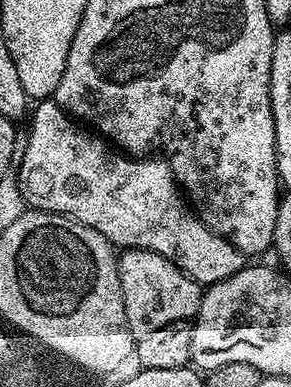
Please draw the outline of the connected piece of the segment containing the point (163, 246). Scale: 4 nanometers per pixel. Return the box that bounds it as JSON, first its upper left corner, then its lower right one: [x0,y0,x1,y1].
[19,100,246,288]

